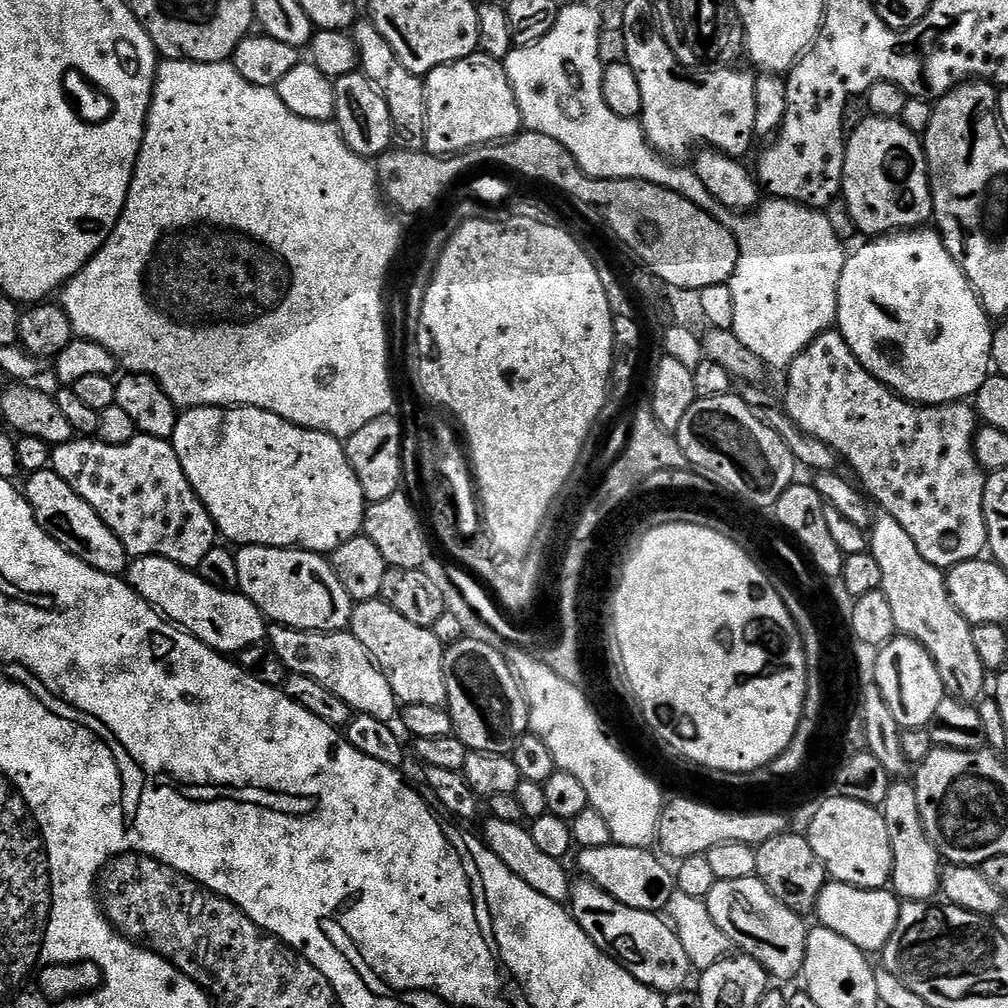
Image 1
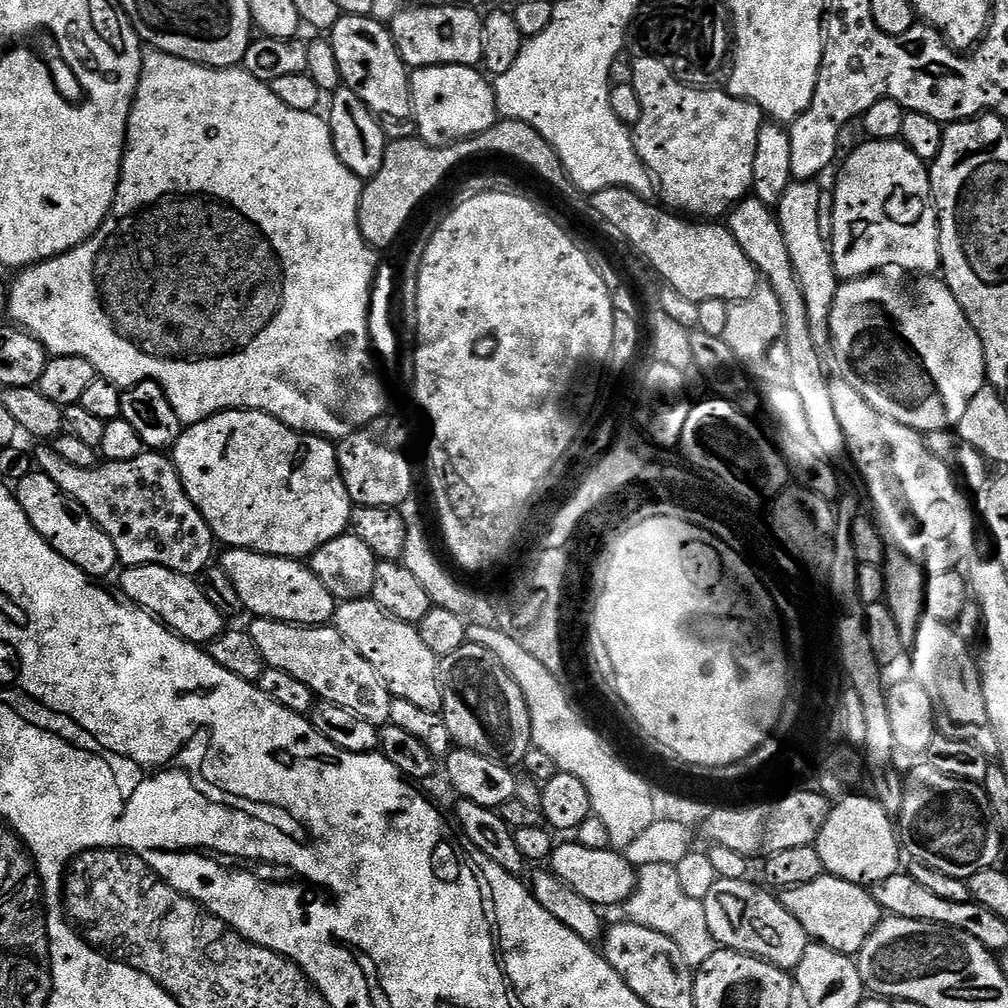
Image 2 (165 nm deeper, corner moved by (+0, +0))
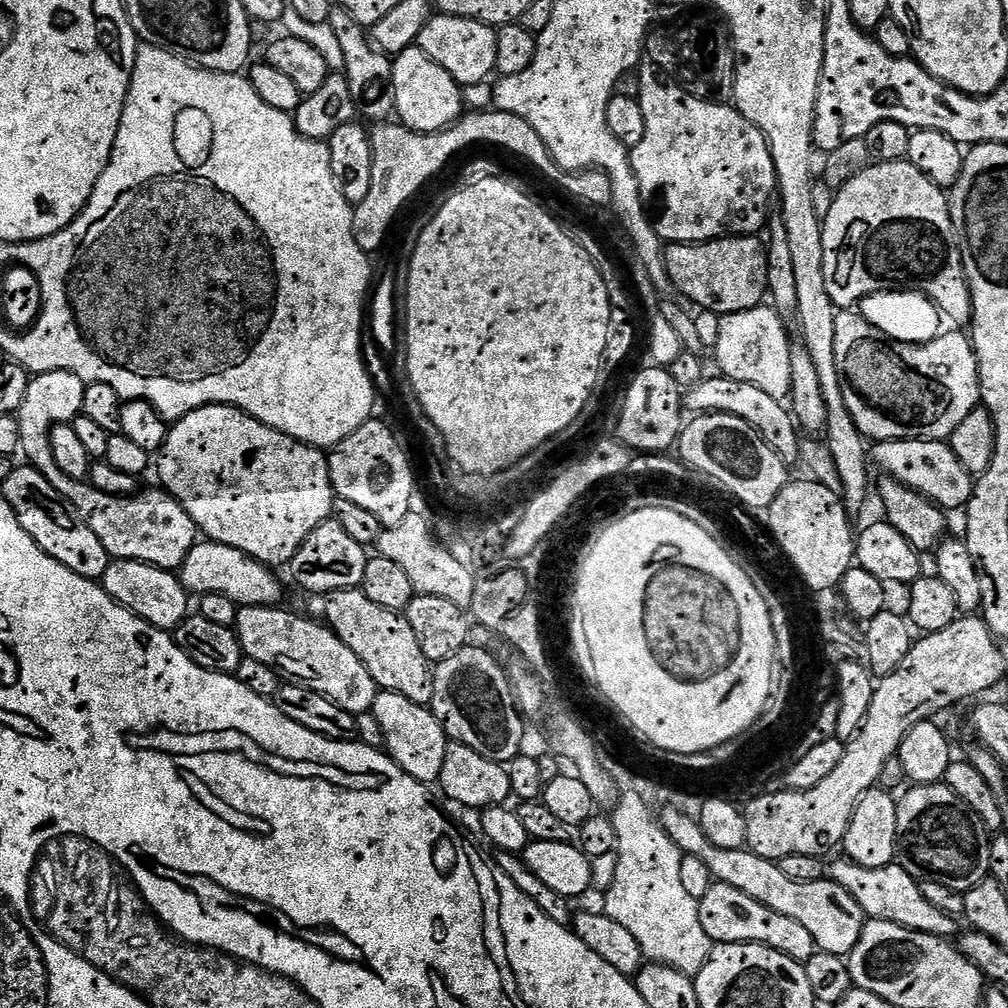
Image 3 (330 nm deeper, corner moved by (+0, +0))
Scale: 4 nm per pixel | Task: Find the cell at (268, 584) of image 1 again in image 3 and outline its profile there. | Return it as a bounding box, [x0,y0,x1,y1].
[178,542,284,608]

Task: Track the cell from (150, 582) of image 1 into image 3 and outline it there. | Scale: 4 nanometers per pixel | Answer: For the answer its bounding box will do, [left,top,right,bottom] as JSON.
[102,560,190,630]

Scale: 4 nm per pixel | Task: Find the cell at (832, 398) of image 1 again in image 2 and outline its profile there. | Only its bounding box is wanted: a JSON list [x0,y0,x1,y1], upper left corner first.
[830,379,978,576]

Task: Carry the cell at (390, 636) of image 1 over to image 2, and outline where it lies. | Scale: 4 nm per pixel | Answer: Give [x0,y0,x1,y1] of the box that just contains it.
[334,598,443,713]

